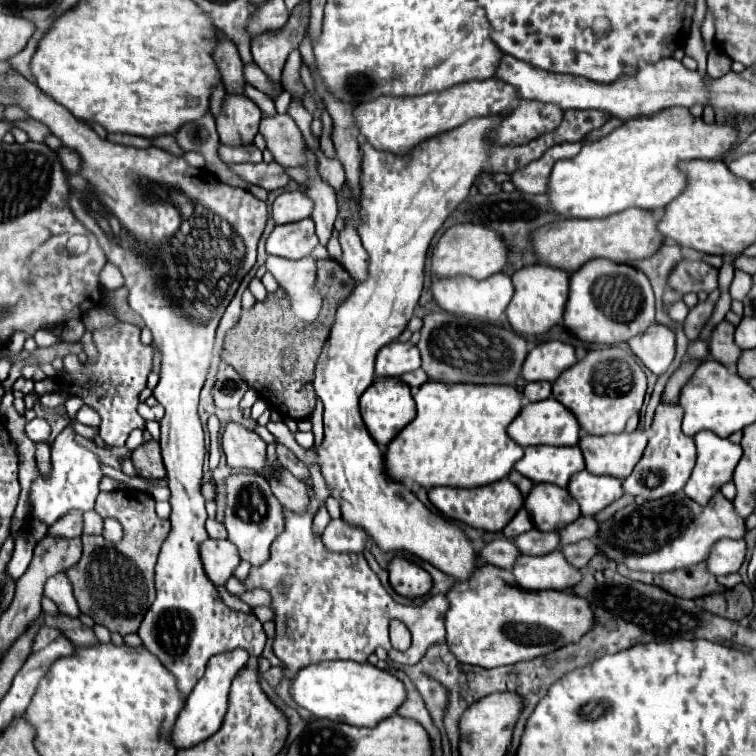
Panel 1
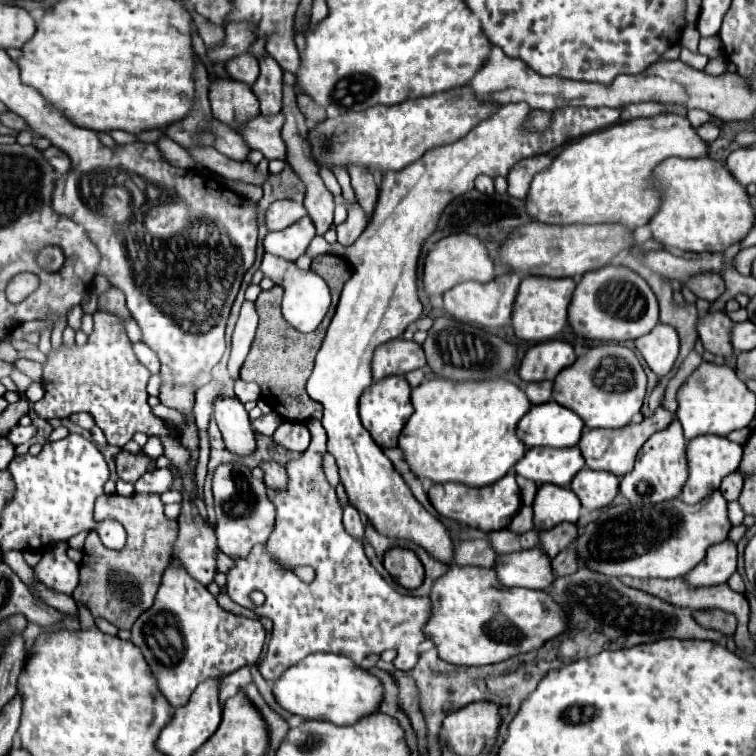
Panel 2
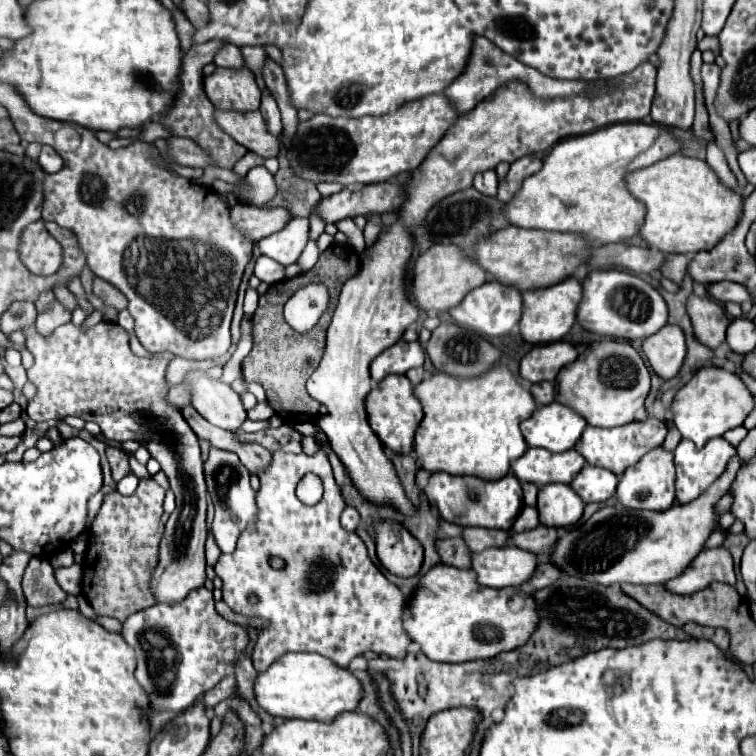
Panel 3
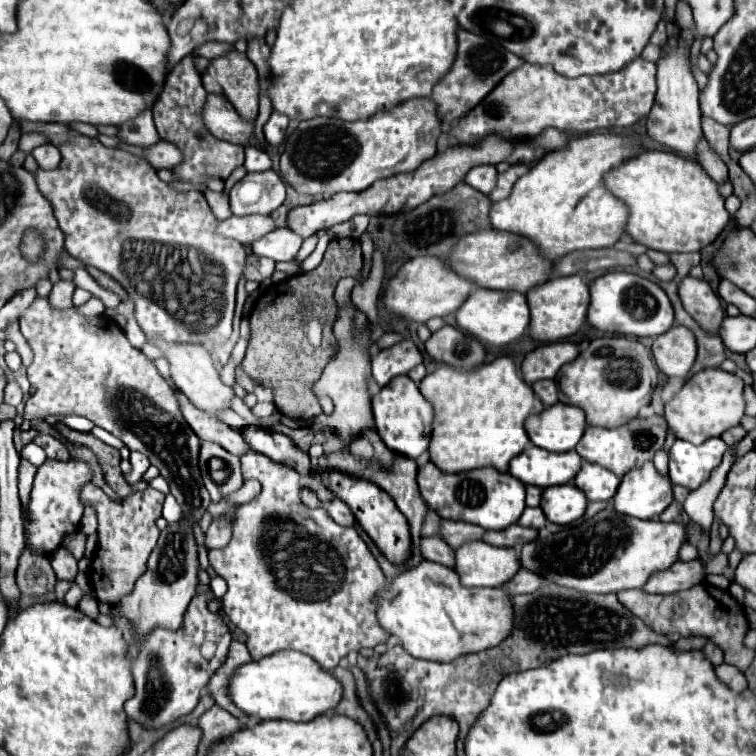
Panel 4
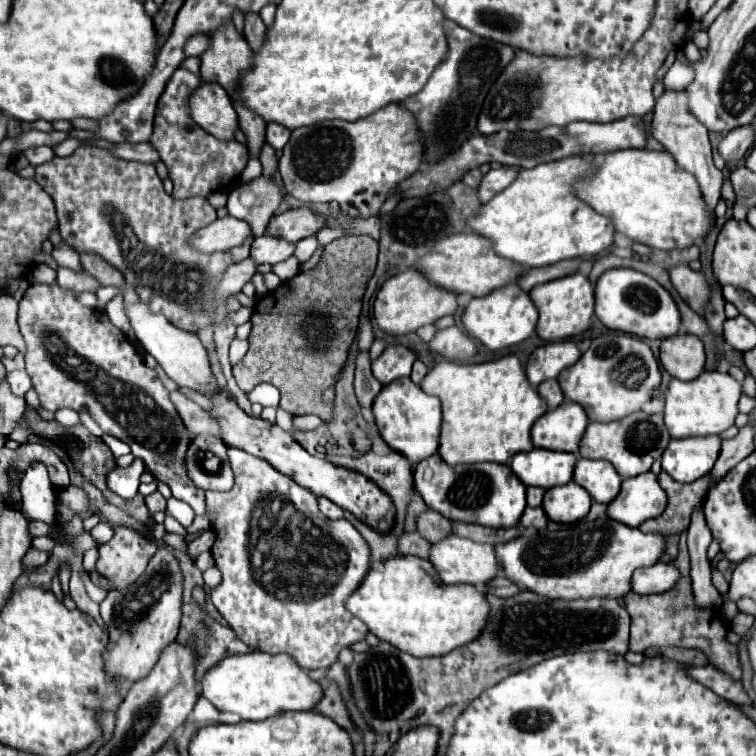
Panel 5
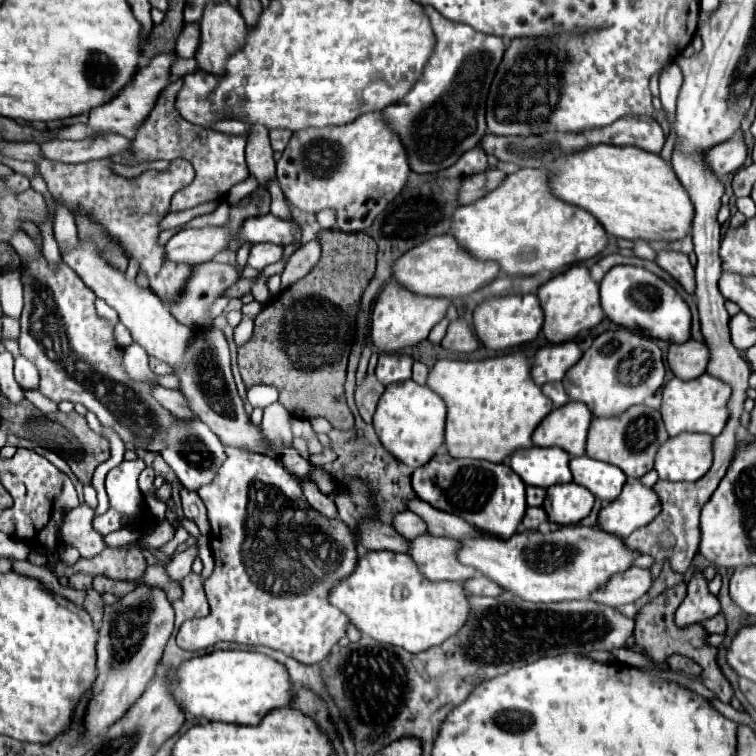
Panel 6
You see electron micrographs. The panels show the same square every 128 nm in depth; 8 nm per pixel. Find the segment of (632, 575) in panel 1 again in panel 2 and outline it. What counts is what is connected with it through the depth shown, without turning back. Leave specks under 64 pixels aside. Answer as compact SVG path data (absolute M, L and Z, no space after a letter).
M622 576L620 578L624 584L630 584L632 588L640 588L652 596L660 596L662 600L668 600L670 604L680 604L684 608L692 608L692 610L704 610L704 608L724 608L726 612L732 612L738 618L738 630L736 630L736 644L748 652L754 650L754 644L750 640L748 634L748 600L744 598L744 594L734 592L728 584L718 584L718 586L690 586L684 578L672 578L672 580L644 580L644 578L630 578L630 576Z

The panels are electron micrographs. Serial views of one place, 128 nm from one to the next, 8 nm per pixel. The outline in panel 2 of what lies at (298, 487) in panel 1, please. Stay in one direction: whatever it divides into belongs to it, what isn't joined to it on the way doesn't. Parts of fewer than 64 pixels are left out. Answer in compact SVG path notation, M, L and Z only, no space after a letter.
M262 462L260 468L264 470L264 482L268 488L274 490L284 490L288 484L288 472L284 466L276 464L276 462Z

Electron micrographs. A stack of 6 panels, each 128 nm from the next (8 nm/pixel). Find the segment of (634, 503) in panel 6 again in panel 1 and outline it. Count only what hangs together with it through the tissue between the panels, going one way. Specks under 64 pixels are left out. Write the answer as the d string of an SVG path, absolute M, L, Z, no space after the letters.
M664 402L658 404L646 452L642 460L634 466L632 474L622 482L626 494L632 494L634 498L642 500L656 500L662 496L676 494L684 488L696 462L696 444L690 436L684 436L684 432L680 430L682 416L684 408L680 408L678 404L664 404Z

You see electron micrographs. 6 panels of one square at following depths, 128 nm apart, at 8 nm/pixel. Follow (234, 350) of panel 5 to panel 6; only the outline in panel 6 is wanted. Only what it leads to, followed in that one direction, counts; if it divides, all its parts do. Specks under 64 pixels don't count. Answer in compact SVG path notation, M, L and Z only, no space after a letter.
M244 318L240 322L240 326L234 328L234 342L236 342L236 346L242 346L242 344L246 344L250 340L252 328L254 328L254 320L250 320L250 318Z

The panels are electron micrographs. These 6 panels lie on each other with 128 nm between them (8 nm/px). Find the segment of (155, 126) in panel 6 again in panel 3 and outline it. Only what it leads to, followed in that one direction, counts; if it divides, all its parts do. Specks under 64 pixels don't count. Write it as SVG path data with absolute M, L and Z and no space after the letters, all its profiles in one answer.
M208 40L204 44L194 44L192 50L184 56L182 60L182 88L174 100L174 104L170 106L168 114L160 118L160 122L174 134L174 136L186 136L192 138L198 146L202 146L214 160L216 166L220 168L234 168L234 164L248 152L244 146L240 146L232 136L228 136L226 132L220 130L220 126L214 120L214 106L212 102L206 98L204 90L202 90L202 66L210 64L216 56L216 52L224 46L224 40Z

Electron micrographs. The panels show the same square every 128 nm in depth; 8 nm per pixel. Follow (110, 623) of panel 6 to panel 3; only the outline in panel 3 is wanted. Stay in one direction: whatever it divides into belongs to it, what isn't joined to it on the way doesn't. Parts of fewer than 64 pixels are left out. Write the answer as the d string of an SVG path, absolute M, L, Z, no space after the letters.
M68 322L58 326L50 336L40 336L34 326L28 326L24 334L26 348L36 358L28 370L28 380L38 388L38 394L26 408L32 420L42 422L80 416L96 422L112 442L136 436L160 462L176 494L176 508L166 522L160 544L160 564L150 586L158 602L180 602L190 590L204 586L206 580L206 484L198 436L184 424L180 410L164 400L164 372L168 362L134 356L128 346L128 332L110 322L98 322L90 330Z

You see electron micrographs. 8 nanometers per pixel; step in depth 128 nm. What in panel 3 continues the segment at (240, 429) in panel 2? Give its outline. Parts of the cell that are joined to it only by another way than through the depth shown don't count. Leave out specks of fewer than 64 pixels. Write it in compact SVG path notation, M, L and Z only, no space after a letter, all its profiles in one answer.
M198 370L188 372L188 382L192 386L192 406L214 426L236 432L246 416L240 396L226 384L218 380L204 378Z

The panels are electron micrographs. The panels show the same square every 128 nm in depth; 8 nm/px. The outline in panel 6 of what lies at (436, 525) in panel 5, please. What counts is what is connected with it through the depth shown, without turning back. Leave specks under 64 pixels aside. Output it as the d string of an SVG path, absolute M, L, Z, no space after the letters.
M410 510L400 512L400 514L394 516L394 528L396 528L404 538L408 538L408 540L414 540L416 536L422 536L422 534L428 532L426 522L424 522L420 516L416 516L414 512L410 512Z

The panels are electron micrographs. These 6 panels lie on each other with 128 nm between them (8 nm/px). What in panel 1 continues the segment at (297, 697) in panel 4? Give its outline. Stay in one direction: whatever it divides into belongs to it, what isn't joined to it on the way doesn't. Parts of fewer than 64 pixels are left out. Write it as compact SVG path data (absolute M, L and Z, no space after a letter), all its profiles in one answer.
M332 660L302 668L292 680L290 692L296 704L310 710L316 718L352 726L376 726L384 718L396 714L396 710L406 700L406 688L402 680L386 670L372 666L370 662L358 664L352 660Z

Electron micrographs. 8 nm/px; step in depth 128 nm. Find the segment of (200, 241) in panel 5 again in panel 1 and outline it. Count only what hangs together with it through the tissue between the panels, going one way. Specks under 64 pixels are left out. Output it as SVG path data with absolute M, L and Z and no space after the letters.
M292 190L292 192L282 192L272 206L272 216L276 224L288 224L288 222L298 222L304 220L312 214L314 202L312 198L302 190Z

